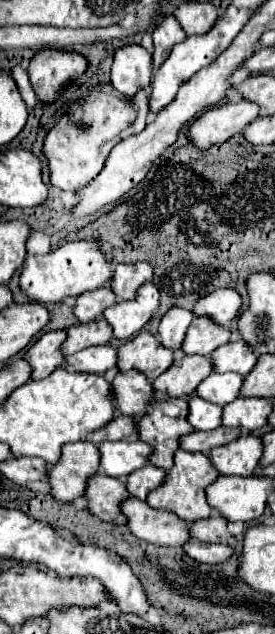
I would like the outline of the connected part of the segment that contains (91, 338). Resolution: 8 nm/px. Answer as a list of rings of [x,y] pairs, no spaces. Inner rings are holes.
[[[100,317],[92,323],[86,323],[86,325],[80,325],[80,323],[72,325],[66,331],[68,331],[68,339],[62,345],[64,355],[72,355],[80,349],[94,347],[94,345],[108,345],[114,339],[114,335],[110,331],[110,323],[106,323],[104,317]]]

